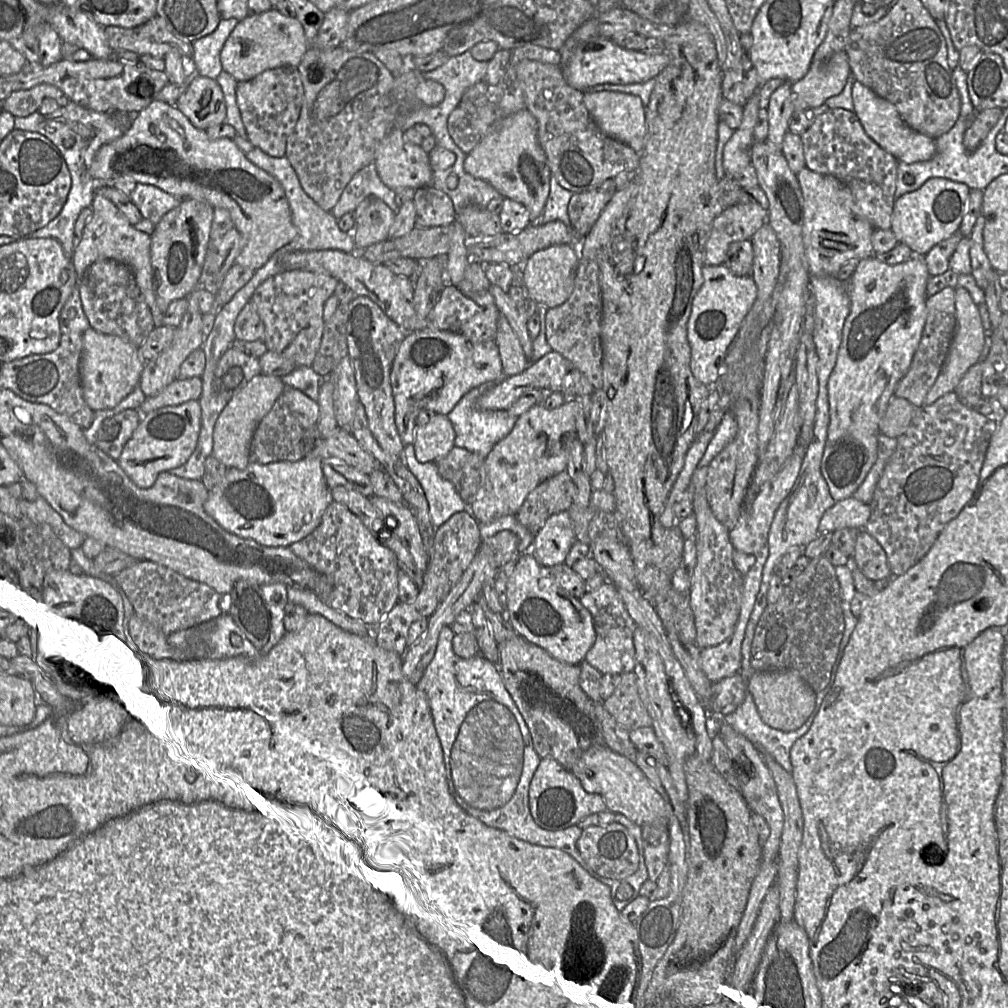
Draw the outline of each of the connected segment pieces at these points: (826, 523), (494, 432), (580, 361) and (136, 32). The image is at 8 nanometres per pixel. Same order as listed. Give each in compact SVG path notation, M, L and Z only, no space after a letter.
M850 496L837 501L825 511L820 520L818 532L834 532L842 528L864 529L869 516L869 505Z
M486 383L471 389L447 415L455 431L454 447L465 448L482 457L486 457L494 445L511 432L517 418L510 416L504 410L482 410L477 407L478 398L497 383Z
M579 260L571 295L563 304L549 309L545 315L546 339L552 351L572 362L595 390L601 389L603 382L603 350L600 336L602 299L599 274L596 260Z
M154 16L134 27L105 26L104 33L115 51L128 50L138 55L163 58L172 46L176 46L186 56L193 57L193 43L178 39L161 17Z

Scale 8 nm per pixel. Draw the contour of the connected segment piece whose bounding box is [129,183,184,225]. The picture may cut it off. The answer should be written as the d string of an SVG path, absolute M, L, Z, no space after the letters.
M137 183L129 196L133 204L139 209L142 218L150 220L156 225L171 209L177 207L182 200L160 188Z

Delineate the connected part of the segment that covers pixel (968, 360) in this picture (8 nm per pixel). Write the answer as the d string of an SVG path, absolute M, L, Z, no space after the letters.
M962 287L955 288L955 315L956 328L948 354L937 379L925 397L923 405L930 405L943 395L954 391L967 370L979 360L984 345L985 332L978 306L974 303L968 290Z

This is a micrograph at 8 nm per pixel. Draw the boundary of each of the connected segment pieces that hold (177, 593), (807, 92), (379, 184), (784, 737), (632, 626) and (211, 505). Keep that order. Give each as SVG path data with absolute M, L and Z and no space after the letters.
M137 561L136 563L132 564L131 566L121 570L118 574L115 574L114 576L114 581L117 585L117 587L122 590L122 592L125 594L125 596L128 598L130 603L133 606L134 609L134 614L129 620L129 635L131 638L131 642L140 657L140 659L143 658L149 658L155 661L161 661L161 660L169 660L169 661L197 661L197 660L182 660L181 659L181 654L177 648L173 648L171 645L169 645L167 641L167 637L175 632L180 632L180 631L185 631L189 628L194 628L197 627L203 623L218 619L220 616L223 614L228 614L229 611L229 606L230 606L230 596L222 596L218 593L216 593L213 589L208 587L205 584L193 581L191 579L188 579L177 572L168 569L162 565L158 565L153 562L149 561Z
M845 50L834 53L822 63L814 63L803 78L792 83L794 112L818 107L828 98L838 95L850 75L851 69Z
M373 163L362 168L353 176L332 209L332 215L337 220L340 219L344 214L354 211L369 196L375 196L393 211L398 211L399 207L395 204L395 190L382 182Z
M747 694L735 711L723 716L713 717L715 734L719 732L719 723L730 725L736 732L745 736L763 755L771 755L785 770L791 770L790 750L797 739L810 729L818 709L815 708L805 724L795 731L785 732L771 728L761 719L755 702Z
M605 577L604 583L598 589L586 593L580 601L591 613L596 633L595 642L584 661L603 675L621 675L633 671L636 663L633 634L638 626L629 615L617 587Z
M304 456L297 461L251 462L243 470L227 468L223 479L208 492L204 510L230 534L267 547L289 547L318 527L330 501L322 461Z

